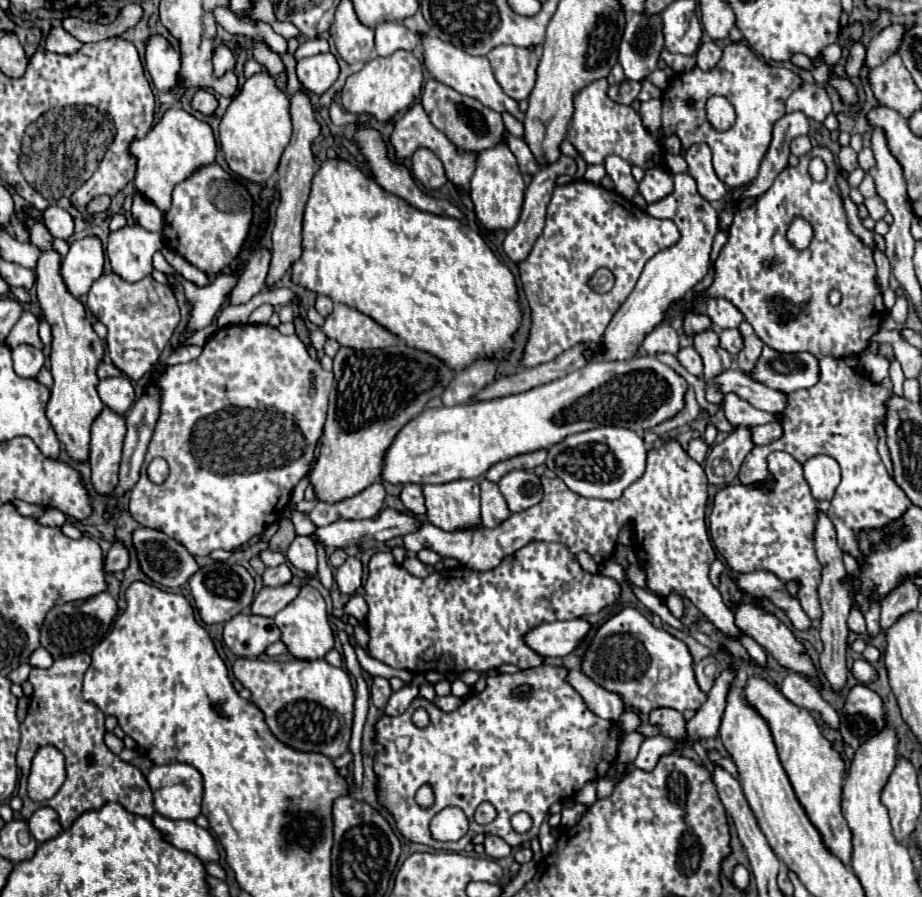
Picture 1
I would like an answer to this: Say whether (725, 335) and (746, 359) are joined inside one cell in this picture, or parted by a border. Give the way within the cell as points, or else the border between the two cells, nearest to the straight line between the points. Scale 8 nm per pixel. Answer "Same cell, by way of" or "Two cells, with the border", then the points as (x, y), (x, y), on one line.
Two cells, with the border (734, 358), (737, 357), (737, 355), (740, 353), (740, 350), (742, 350), (743, 346), (743, 343), (740, 342), (738, 329)

